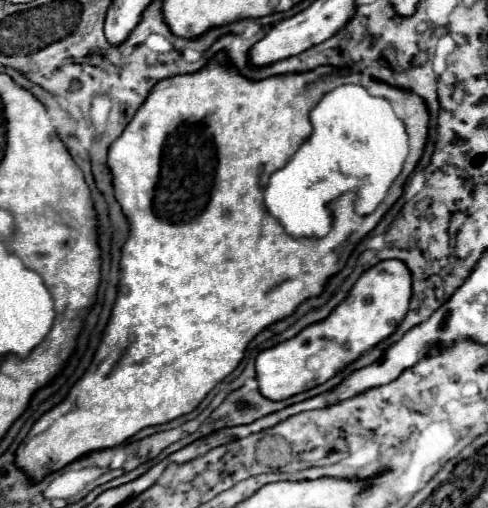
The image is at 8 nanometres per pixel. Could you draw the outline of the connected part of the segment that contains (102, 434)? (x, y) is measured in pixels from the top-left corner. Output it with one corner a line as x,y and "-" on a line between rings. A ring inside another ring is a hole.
217,52
201,70
193,72
193,74
179,74
179,76
171,76
165,78
161,82
157,82
153,86
153,90
149,92
147,100
141,104
141,108
137,110
137,114
133,116
133,120
127,124
127,128
123,130
123,134
111,144
109,148
109,168
113,172
113,184
115,184
115,196
125,212
125,216
129,218
131,224
131,234
129,240
123,246
123,254
121,254
121,284
127,288
127,294
119,294
117,302
113,306
113,316
105,328
101,346
95,352
93,364
89,366
89,370
85,372
85,376
71,388
69,396
55,406
53,410
49,410
47,414
43,414
33,428
29,430
27,438
21,442
21,446
17,448
17,466
21,466
23,470
29,470
29,474
33,474
33,478
43,478
49,472
55,472
63,466
67,466
69,462
77,460
79,456
85,456
93,450
103,450
103,448
113,448
123,444
125,440
129,440
133,434
137,434
141,428
145,426
155,426
155,424
163,424
169,420
175,420
183,414
193,412
201,400
223,380
227,378
243,360
245,356
245,348
247,344
267,326
271,326
273,322
291,316
293,310
307,298
319,296
323,292
325,282
337,274
351,250
355,248
355,244
369,234
379,220
383,218
383,214
397,202
397,198
403,192
403,184
409,178
409,174
413,172
413,168
417,166
423,148
427,144
427,132
429,132
429,110
425,106
425,100
413,92
413,90
401,90
397,86
391,86
387,82
381,82
377,78
371,78
367,74
351,74
351,72
337,72
335,66
319,66
307,72
297,72
297,74
281,74
281,76
269,76
263,80
249,80
243,74
239,74
239,70
233,66
233,62
229,60
229,56
225,52
-
345,82
353,82
353,84
361,84
369,90
369,94
377,94
383,98
389,98
389,102
393,102
393,108
397,110
397,114
401,114
401,118
405,118
405,126
409,130
409,158
405,162
403,172
399,174
399,178
393,182
393,188
389,190
389,196
381,202
381,206
377,206
377,210
373,214
367,216
359,216
355,214
355,192
347,192
339,198
335,198
333,202
329,202
329,210
333,212
333,226
329,230
327,236
323,238
293,238
287,232
281,232
281,224
267,212
265,204
263,204
263,194
265,194
265,182
271,178
273,172
277,172
281,166
285,166
285,162
289,160
289,156
293,156
297,152
297,146
301,146
301,142
305,142
311,134
311,124
309,124
309,110
319,102
321,94
333,90
333,86
345,84

